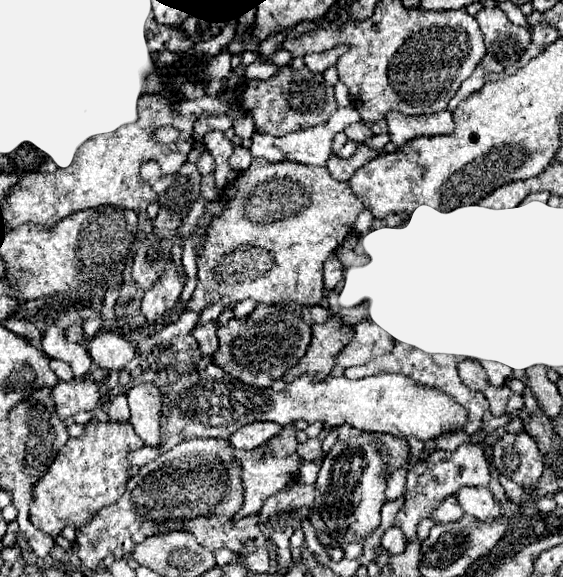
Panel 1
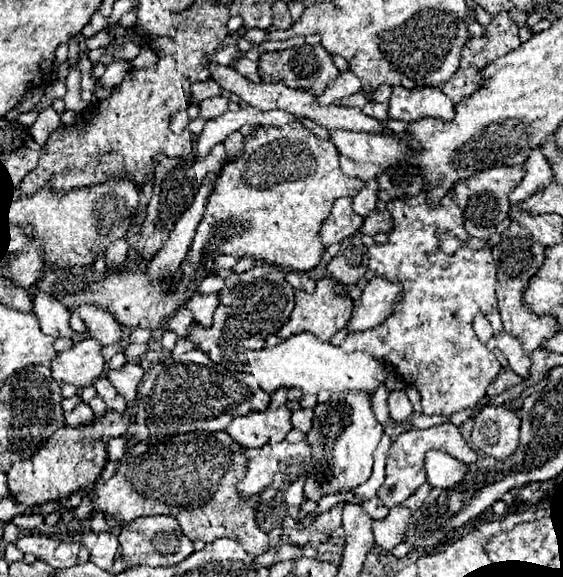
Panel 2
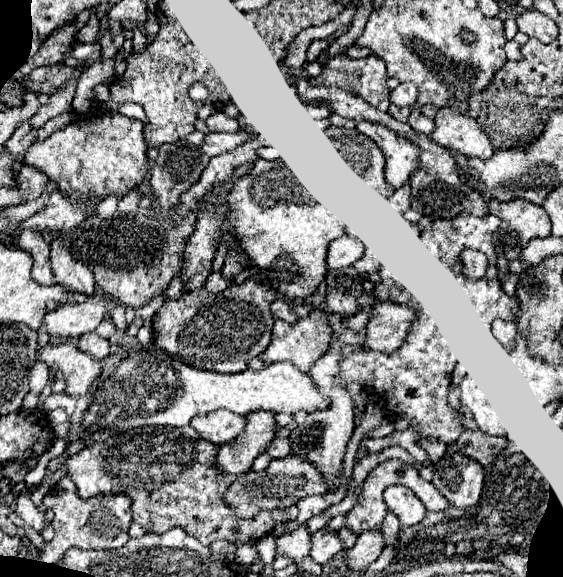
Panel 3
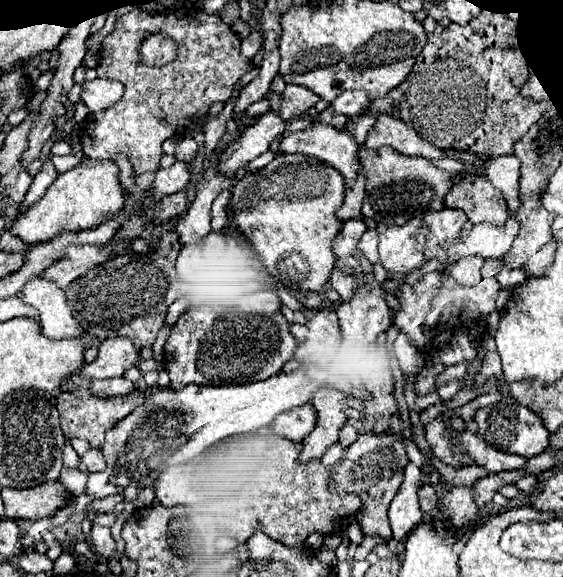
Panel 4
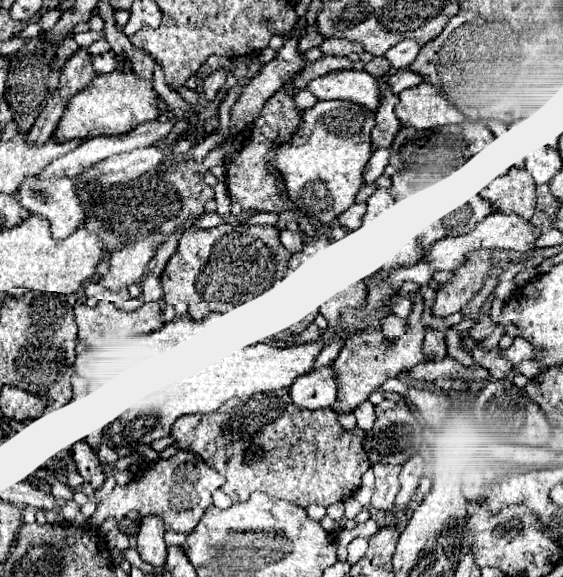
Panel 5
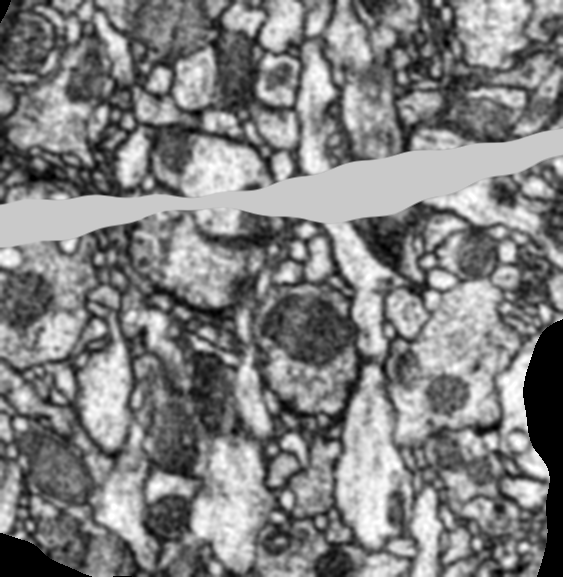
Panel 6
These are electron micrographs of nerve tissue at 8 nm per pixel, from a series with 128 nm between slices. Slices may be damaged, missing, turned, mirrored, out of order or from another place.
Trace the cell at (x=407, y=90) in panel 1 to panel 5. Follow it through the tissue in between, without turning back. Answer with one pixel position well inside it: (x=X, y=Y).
(x=380, y=2)

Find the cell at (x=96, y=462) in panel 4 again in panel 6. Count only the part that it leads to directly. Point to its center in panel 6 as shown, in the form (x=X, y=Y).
(x=337, y=531)

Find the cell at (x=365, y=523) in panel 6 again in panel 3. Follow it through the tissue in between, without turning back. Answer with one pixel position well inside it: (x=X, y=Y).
(x=143, y=386)

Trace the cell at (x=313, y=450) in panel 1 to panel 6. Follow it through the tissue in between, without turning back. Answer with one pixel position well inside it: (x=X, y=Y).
(x=438, y=279)

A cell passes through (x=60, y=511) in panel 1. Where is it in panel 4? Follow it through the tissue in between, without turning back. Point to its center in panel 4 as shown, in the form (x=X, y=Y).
(x=41, y=502)

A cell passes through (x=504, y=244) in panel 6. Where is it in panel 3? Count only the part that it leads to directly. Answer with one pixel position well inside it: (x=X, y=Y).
(x=325, y=544)

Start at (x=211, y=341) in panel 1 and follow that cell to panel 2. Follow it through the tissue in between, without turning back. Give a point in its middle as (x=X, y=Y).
(x=203, y=307)

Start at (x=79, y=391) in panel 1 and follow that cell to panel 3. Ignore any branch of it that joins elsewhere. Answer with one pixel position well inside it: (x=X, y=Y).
(x=70, y=321)

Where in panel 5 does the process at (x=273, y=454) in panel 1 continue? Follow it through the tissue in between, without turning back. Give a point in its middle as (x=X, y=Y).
(x=368, y=360)

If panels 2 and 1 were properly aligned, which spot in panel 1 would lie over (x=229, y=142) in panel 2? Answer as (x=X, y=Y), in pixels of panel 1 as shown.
(x=234, y=178)

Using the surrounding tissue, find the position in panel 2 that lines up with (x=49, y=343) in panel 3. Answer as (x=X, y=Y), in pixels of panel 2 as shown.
(x=74, y=377)

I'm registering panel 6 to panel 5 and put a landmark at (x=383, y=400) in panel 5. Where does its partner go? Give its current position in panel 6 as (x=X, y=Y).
(x=438, y=265)

